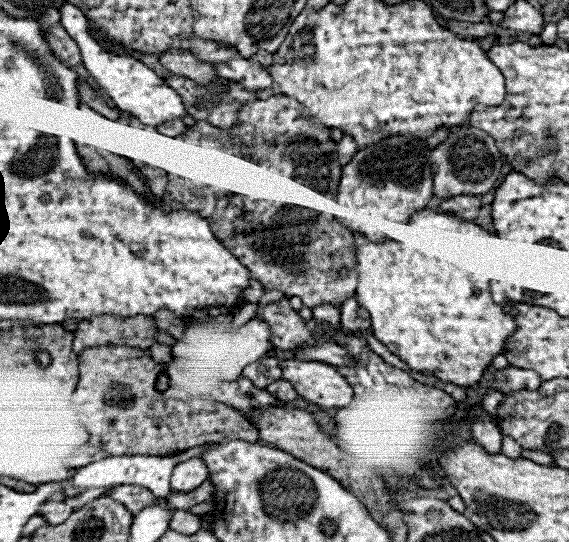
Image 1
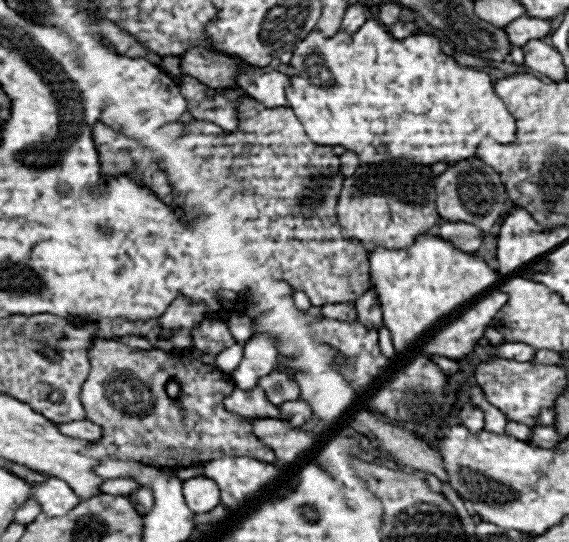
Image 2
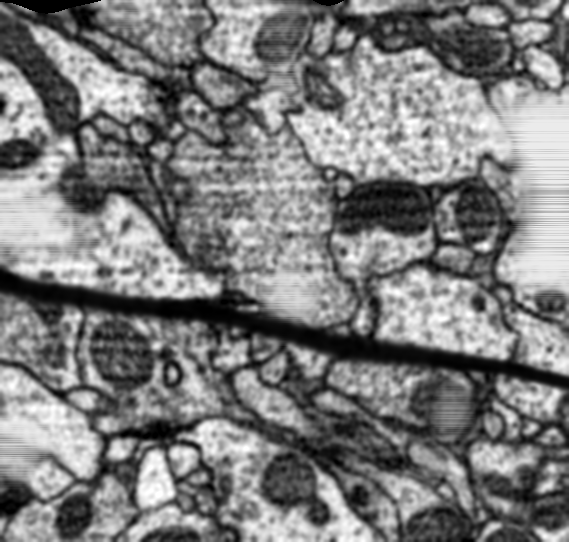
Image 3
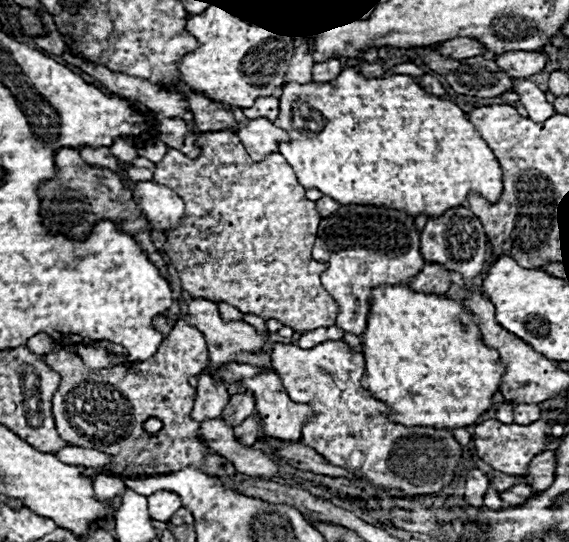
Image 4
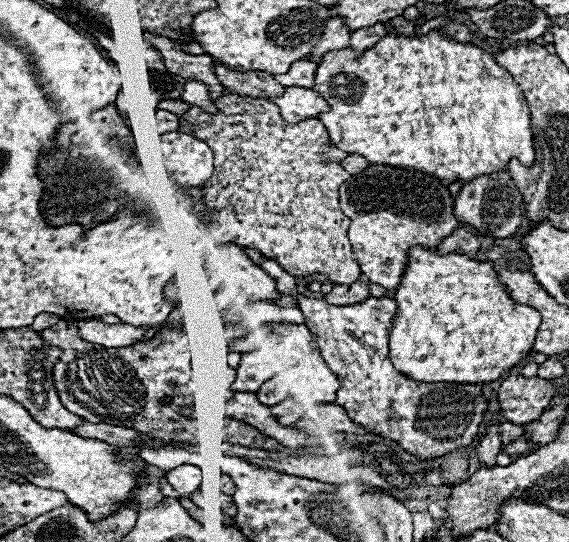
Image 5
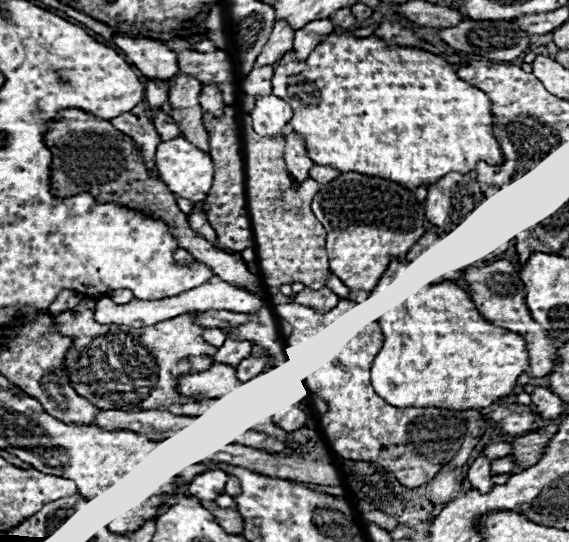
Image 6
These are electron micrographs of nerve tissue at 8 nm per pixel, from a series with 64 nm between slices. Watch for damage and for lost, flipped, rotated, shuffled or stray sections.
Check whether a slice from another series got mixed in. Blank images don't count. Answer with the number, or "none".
none

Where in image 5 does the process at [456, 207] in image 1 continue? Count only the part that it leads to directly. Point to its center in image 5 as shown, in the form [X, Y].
[465, 241]

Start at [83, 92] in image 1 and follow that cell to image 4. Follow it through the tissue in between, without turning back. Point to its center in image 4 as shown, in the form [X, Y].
[96, 156]

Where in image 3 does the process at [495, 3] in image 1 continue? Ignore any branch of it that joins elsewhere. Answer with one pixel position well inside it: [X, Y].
[522, 33]

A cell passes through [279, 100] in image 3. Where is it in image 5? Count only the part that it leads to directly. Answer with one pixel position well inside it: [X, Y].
[299, 104]

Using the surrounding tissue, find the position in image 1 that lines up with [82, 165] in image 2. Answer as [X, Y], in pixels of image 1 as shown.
[63, 174]

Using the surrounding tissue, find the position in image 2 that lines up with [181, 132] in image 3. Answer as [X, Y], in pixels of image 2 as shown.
[183, 115]

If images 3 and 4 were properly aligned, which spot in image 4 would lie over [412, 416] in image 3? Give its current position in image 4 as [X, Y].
[389, 473]

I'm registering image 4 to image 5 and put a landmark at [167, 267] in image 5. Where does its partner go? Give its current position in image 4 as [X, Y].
[151, 297]

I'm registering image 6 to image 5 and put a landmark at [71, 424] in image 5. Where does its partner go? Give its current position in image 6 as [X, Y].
[83, 410]

